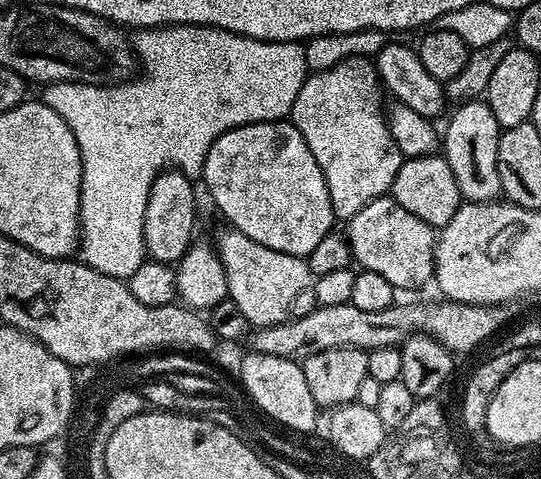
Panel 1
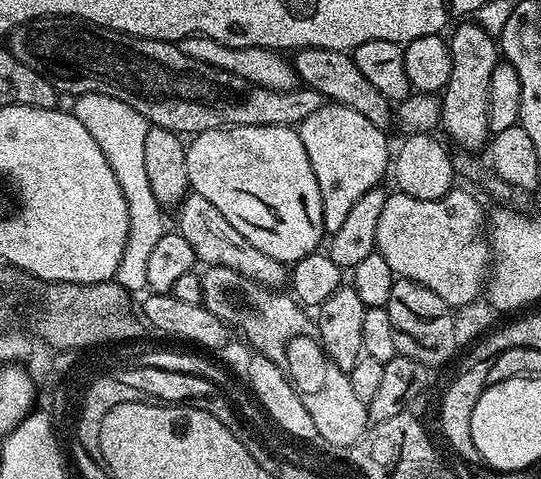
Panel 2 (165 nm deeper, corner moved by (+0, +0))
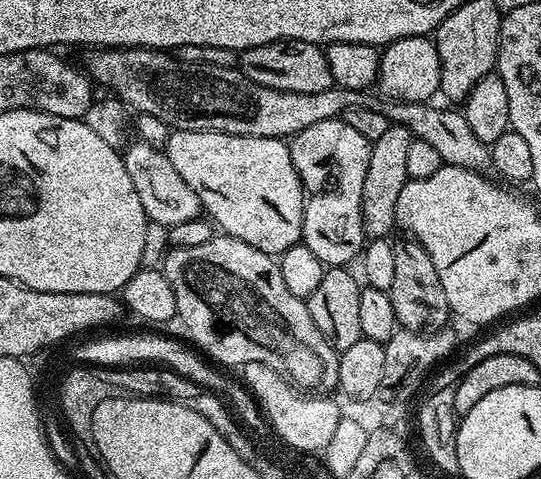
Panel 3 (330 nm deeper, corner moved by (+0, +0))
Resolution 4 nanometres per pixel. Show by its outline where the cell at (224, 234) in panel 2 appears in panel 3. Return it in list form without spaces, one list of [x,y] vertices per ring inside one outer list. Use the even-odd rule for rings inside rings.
[[[129,143],[123,149],[122,155],[126,174],[130,174],[134,190],[138,190],[138,202],[142,202],[142,210],[147,214],[149,221],[169,229],[178,222],[197,219],[202,212],[198,194],[194,194],[194,190],[186,186],[182,174],[174,170],[174,162],[170,162],[170,158],[155,144],[135,143],[132,145]]]

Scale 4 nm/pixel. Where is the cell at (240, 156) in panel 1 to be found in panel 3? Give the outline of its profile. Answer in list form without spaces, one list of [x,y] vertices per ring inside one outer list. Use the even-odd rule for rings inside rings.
[[[169,131],[166,155],[170,162],[174,162],[174,170],[182,174],[186,186],[198,194],[201,209],[214,221],[215,227],[221,233],[238,238],[258,250],[262,250],[267,256],[279,257],[281,252],[286,251],[290,246],[301,243],[302,222],[304,221],[304,183],[298,178],[298,170],[294,170],[291,147],[283,139],[262,138],[261,136],[231,136],[225,132],[177,132]]]

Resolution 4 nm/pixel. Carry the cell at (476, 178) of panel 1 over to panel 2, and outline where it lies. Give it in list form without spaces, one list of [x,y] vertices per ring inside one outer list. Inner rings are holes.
[[[460,22],[451,29],[448,49],[452,55],[450,82],[444,87],[440,99],[442,128],[448,131],[447,139],[460,144],[461,149],[477,150],[489,143],[488,103],[490,102],[490,74],[494,66],[501,63],[502,53],[497,37],[486,34],[482,26],[475,22]]]

